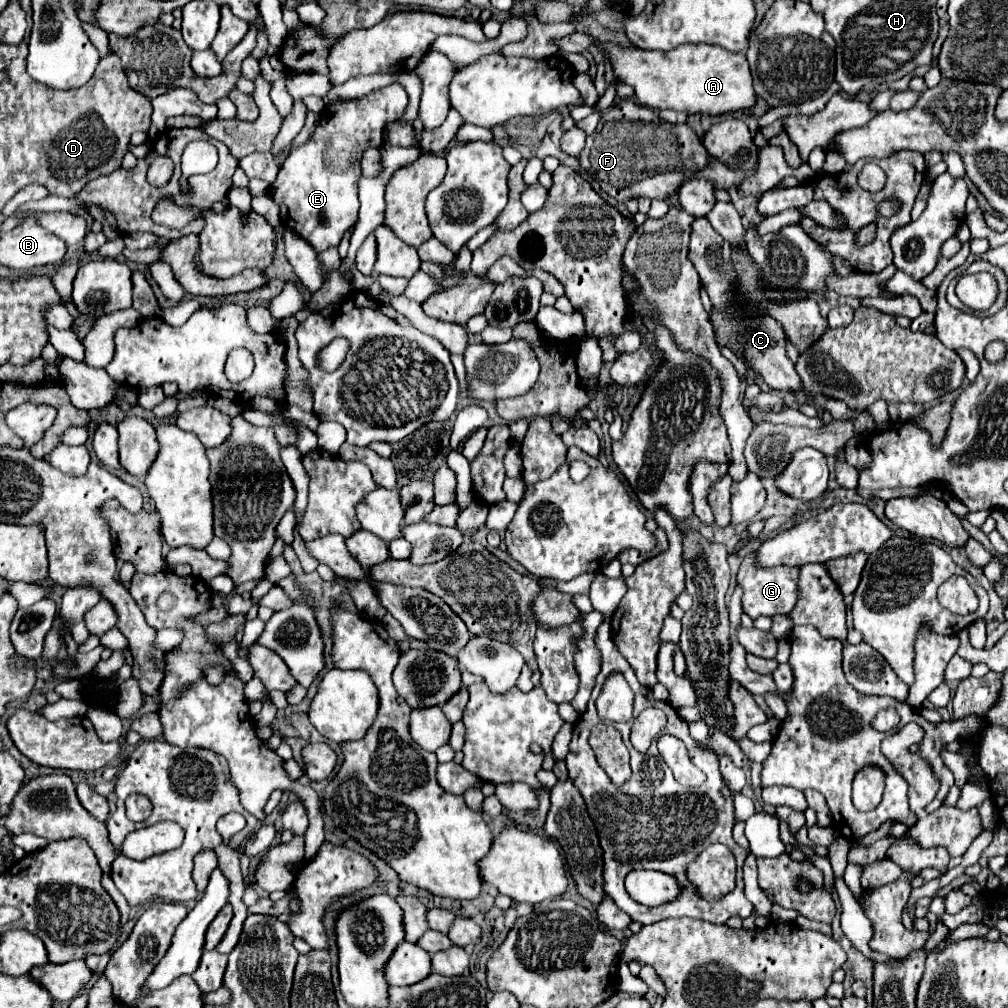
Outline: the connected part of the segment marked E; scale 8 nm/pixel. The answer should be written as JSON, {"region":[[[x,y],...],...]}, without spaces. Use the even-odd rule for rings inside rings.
{"region":[[[390,84],[362,98],[340,100],[330,104],[310,136],[310,140],[292,150],[278,172],[270,196],[280,206],[282,222],[304,236],[316,252],[338,246],[346,228],[358,220],[358,180],[362,176],[360,160],[370,142],[380,142],[384,128],[400,120],[408,106],[408,94],[402,84]]]}

